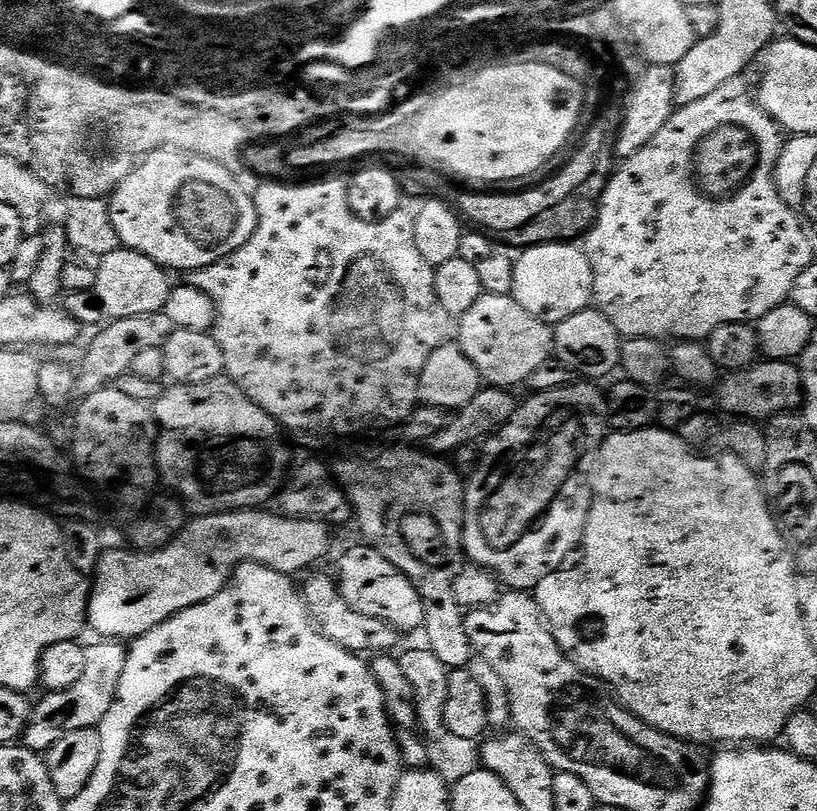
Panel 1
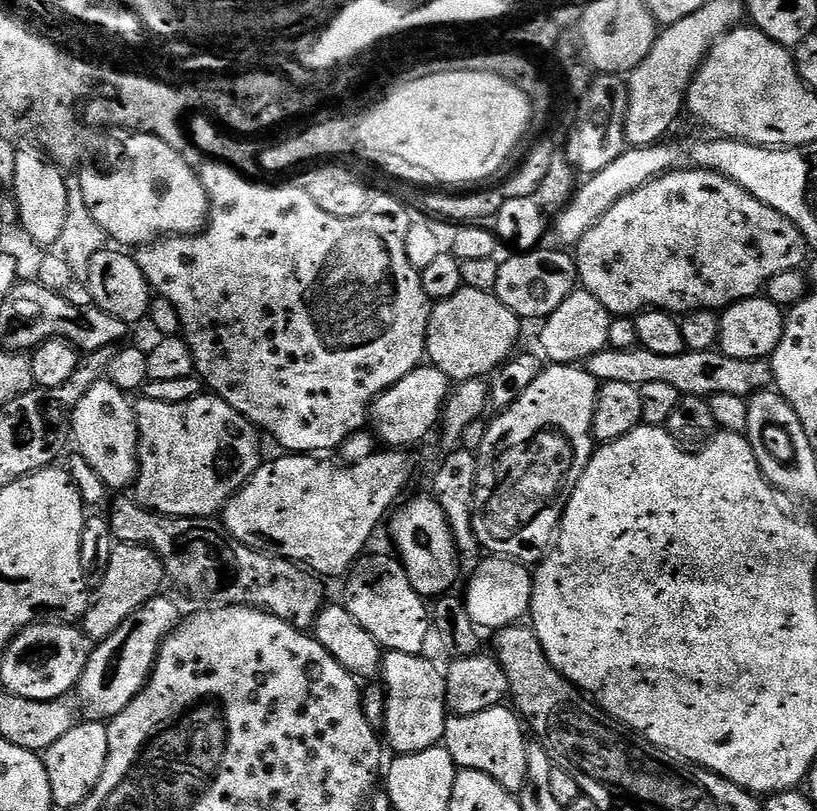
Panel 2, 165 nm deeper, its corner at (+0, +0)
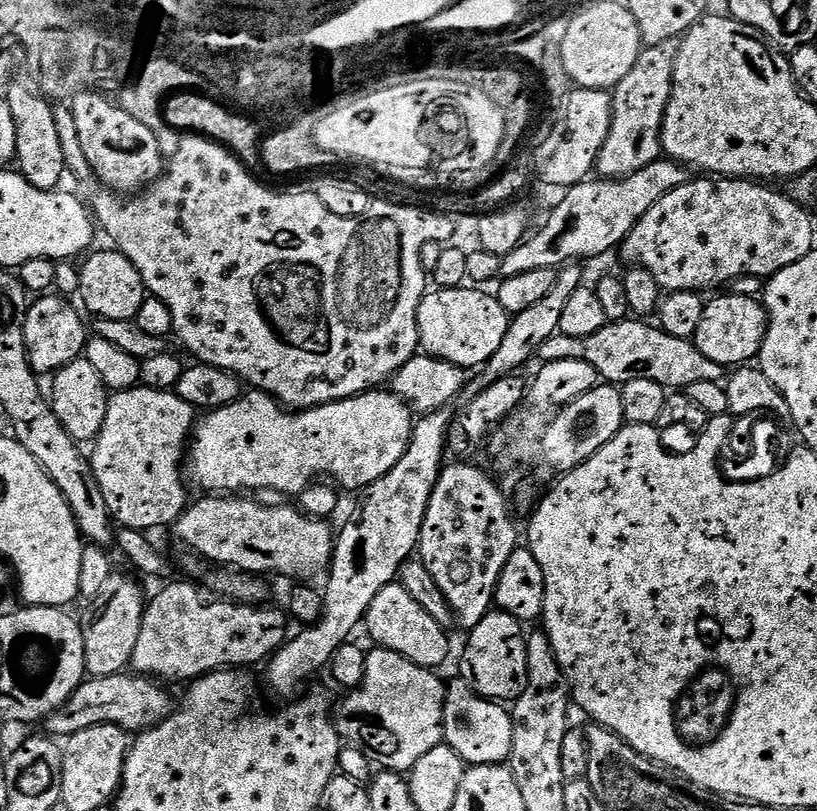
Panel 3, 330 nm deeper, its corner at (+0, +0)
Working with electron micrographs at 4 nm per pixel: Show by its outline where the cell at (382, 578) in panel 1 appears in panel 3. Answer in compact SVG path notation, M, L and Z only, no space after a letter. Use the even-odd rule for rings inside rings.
M393 582L385 586L378 594L378 598L374 598L374 602L370 602L370 610L366 617L367 628L369 634L376 639L375 643L379 647L389 648L391 652L402 654L407 660L423 668L440 670L440 667L448 660L449 633L440 628L438 622L434 622L434 618L430 618L430 614L426 614L426 610L422 610L422 606L418 606L418 602L414 602L414 598L399 582Z

